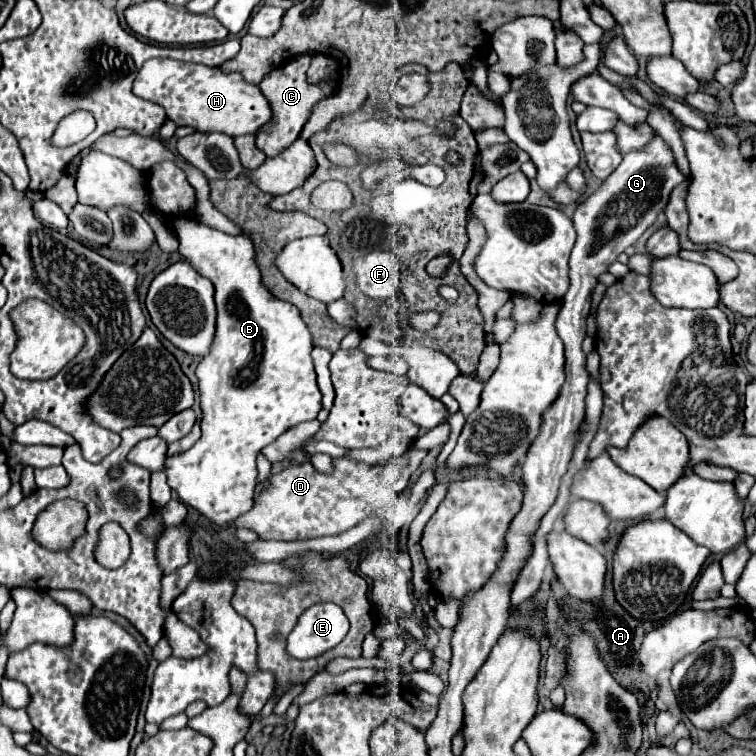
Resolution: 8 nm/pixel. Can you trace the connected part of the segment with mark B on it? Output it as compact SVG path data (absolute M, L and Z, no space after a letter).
M193 214L165 216L165 226L177 234L179 254L215 286L217 302L217 334L211 352L197 366L199 390L201 390L201 438L193 448L167 456L165 474L169 486L191 508L215 524L229 524L237 516L245 514L253 506L253 490L257 478L257 454L263 446L275 442L289 428L315 420L321 410L321 392L315 382L315 370L311 362L311 332L303 322L297 306L275 298L263 284L259 266L255 262L255 246L249 236L231 236L217 228L201 224Z

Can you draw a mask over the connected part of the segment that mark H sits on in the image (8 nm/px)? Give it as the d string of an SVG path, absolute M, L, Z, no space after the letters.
M151 58L143 64L143 70L137 74L133 92L145 100L157 102L165 108L167 118L171 118L177 126L193 126L199 132L223 132L229 136L243 136L243 134L257 134L261 126L271 120L271 106L267 98L261 94L257 84L249 84L237 72L223 72L221 68L205 66L205 64L187 64L179 60L165 60L165 58Z

